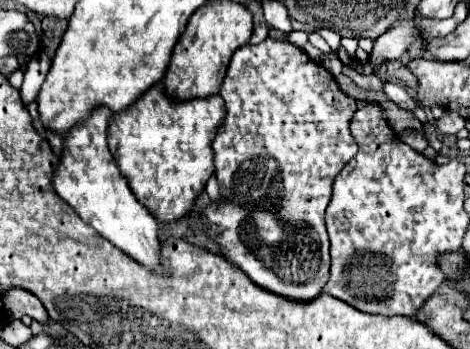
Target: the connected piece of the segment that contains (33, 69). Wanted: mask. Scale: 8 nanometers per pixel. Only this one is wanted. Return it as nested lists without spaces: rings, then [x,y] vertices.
[[[44,51],[36,53],[30,59],[30,63],[24,71],[24,83],[20,87],[20,97],[22,97],[24,105],[28,105],[30,101],[34,101],[38,97],[38,91],[46,79],[46,73],[50,71],[50,63],[52,63],[52,57]]]

